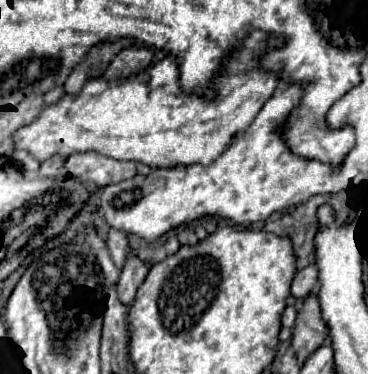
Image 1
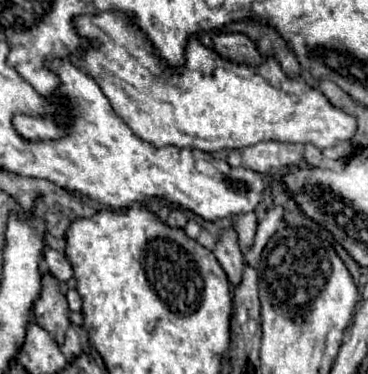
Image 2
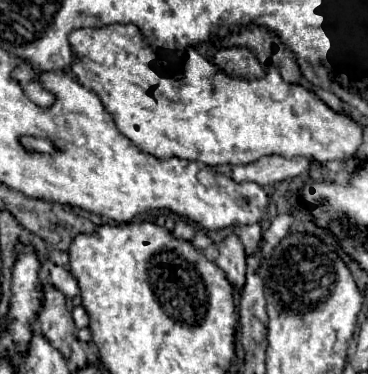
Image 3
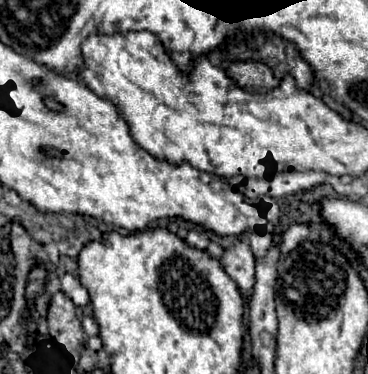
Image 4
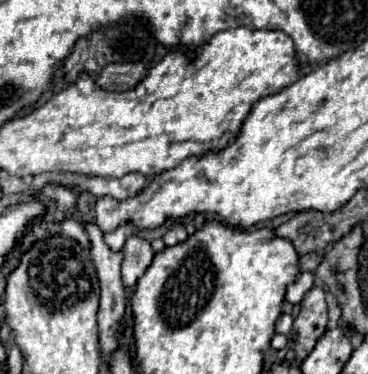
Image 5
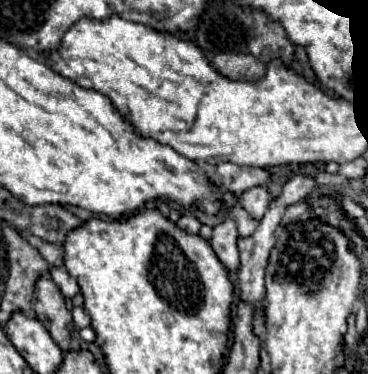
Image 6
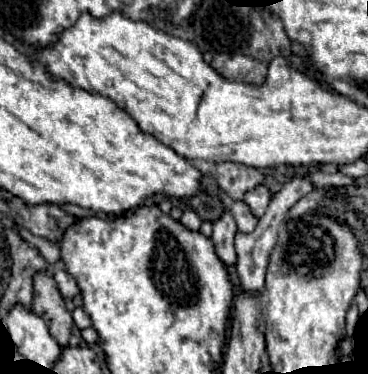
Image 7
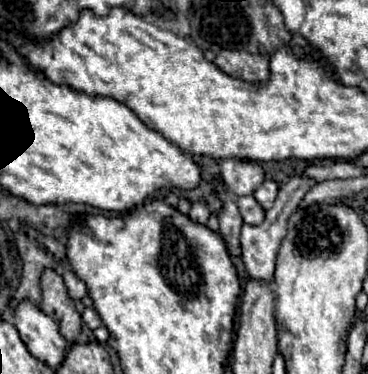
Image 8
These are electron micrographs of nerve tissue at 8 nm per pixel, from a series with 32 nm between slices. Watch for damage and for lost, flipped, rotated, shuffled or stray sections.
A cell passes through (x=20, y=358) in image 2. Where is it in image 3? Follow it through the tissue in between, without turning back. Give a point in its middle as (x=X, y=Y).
(x=42, y=363)

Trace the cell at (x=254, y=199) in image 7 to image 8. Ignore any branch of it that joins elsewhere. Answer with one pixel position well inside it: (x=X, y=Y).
(x=266, y=195)

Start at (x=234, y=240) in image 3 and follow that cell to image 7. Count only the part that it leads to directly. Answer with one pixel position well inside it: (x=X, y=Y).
(x=223, y=239)

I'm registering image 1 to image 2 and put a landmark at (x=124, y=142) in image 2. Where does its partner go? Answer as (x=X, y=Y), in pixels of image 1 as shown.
(x=240, y=158)

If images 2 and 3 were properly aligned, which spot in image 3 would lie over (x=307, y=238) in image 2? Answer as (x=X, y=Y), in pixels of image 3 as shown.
(x=312, y=251)

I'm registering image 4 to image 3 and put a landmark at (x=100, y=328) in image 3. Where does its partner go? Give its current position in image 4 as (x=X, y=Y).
(x=109, y=337)

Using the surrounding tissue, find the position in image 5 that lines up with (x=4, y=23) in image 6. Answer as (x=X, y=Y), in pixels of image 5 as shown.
(x=353, y=28)

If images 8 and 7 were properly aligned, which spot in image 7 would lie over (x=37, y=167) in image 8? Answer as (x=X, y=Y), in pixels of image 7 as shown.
(x=32, y=166)

